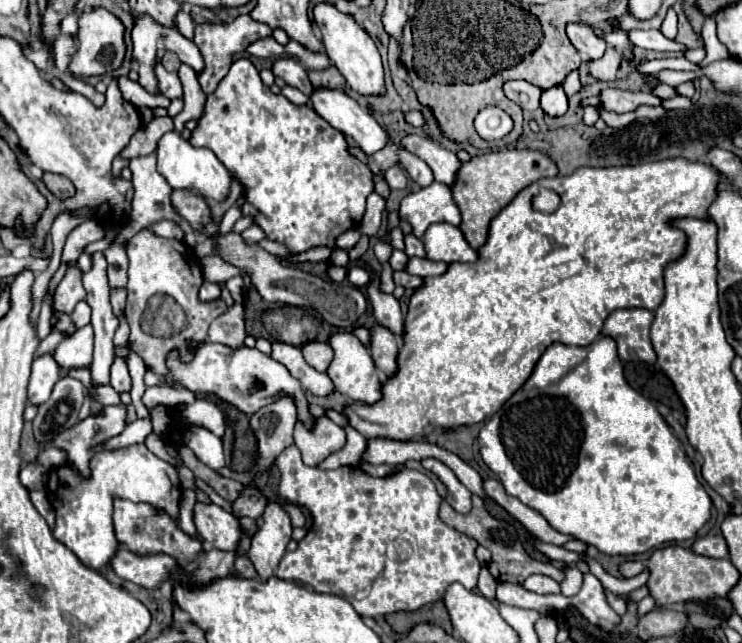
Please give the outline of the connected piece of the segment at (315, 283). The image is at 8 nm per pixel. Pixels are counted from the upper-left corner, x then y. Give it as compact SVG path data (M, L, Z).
M225 234L225 236L219 236L217 238L217 246L219 246L219 254L239 266L243 272L249 272L251 274L251 280L255 284L255 288L259 290L259 294L263 296L263 300L267 302L279 302L279 304L291 304L291 306L301 306L301 308L313 308L317 310L329 324L337 326L337 328L351 328L357 318L365 312L367 308L367 300L365 296L361 294L359 288L351 286L351 284L333 284L329 280L323 280L319 276L313 276L313 274L305 274L297 268L291 268L291 266L283 266L281 260L265 250L261 250L257 244L253 246L247 246L239 234Z

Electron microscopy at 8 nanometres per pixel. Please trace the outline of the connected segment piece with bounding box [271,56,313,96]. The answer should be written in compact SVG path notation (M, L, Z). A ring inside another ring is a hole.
M291 56L277 58L277 60L273 62L271 72L273 72L275 76L283 78L289 86L293 86L293 88L297 88L297 90L305 92L307 96L309 96L309 94L311 94L311 90L313 90L311 82L309 82L309 78L307 78L305 68L301 66L301 62L299 62L299 60L295 60L295 58L291 58Z

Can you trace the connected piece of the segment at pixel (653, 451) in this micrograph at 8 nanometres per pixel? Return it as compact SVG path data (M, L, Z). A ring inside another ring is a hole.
M599 336L599 340L591 342L589 346L565 346L561 342L553 342L539 358L529 380L515 394L519 394L519 406L511 406L511 404L503 406L481 428L481 432L479 432L481 456L485 460L485 464L499 476L507 494L519 498L525 506L541 512L555 530L575 536L575 538L581 538L583 542L595 546L603 554L631 556L631 554L641 554L651 548L657 548L663 542L691 540L691 538L695 538L697 530L709 520L711 498L707 496L701 482L695 478L693 466L687 462L679 440L675 438L675 434L671 432L667 422L661 418L655 403L647 400L645 396L641 396L639 392L635 392L627 384L627 380L623 376L623 364L617 356L617 342L611 336Z

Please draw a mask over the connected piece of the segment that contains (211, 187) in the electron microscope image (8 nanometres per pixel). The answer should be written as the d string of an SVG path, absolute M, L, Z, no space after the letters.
M173 130L159 138L155 154L157 154L157 170L171 184L171 188L187 188L207 200L211 198L223 200L229 194L231 176L209 148L195 148L179 132Z

